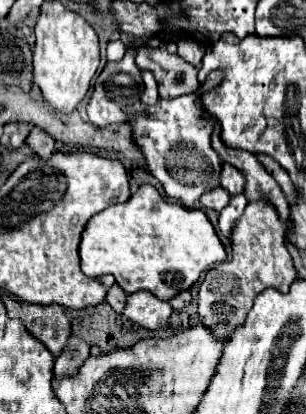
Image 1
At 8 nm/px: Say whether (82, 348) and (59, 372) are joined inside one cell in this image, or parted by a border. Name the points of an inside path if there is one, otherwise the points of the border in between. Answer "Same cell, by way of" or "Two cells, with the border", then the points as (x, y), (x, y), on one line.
Same cell, by way of (74, 363)

